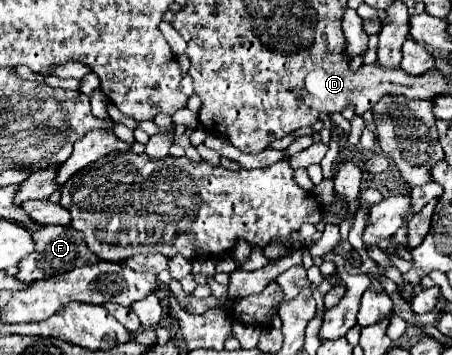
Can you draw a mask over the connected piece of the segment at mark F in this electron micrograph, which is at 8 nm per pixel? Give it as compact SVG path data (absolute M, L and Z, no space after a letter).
M44 226L44 230L34 232L36 236L36 248L32 254L28 254L28 258L22 258L18 262L18 274L16 278L24 284L30 284L34 280L40 278L48 278L54 274L64 274L66 270L72 270L76 266L86 266L86 264L94 264L98 258L94 256L94 252L90 252L90 248L84 242L84 236L80 236L72 226Z

